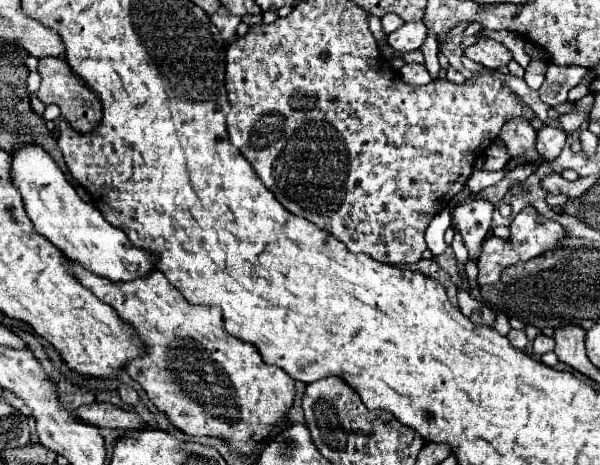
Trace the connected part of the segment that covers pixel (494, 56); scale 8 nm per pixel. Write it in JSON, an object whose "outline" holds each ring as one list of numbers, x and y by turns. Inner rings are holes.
{"outline":[[480,39,478,43,474,43,472,47,468,47,464,51,464,55,488,69,496,69,496,67,504,67,508,65,508,61,512,59,512,53,498,41,494,39]]}

